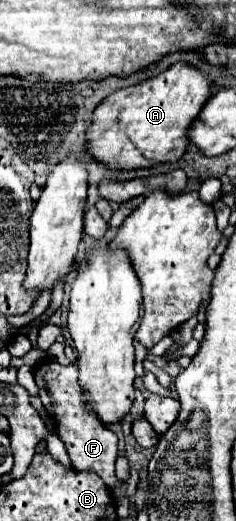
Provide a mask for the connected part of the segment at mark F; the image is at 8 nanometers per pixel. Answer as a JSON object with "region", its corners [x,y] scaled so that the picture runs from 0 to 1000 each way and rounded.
{"region":[[[242,693],[165,697],[148,704],[148,735],[165,743],[165,762],[182,770],[182,781],[233,804],[242,835],[275,850],[275,862],[284,862],[284,873],[301,881],[309,900],[318,904],[386,900],[453,927],[453,935],[479,939],[479,931],[504,927],[504,919],[487,916],[496,835],[479,827],[445,823],[403,804],[403,797],[369,785],[369,774],[352,766],[352,750],[326,735],[326,704],[318,701],[275,704],[275,701],[250,701]]]}

